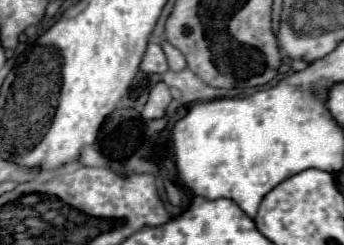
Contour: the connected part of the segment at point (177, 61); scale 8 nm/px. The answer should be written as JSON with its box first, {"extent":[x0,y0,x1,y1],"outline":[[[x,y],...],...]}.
{"extent":[161,42,187,72],"outline":[[[163,42],[161,46],[163,46],[163,52],[165,52],[167,60],[169,60],[169,68],[171,68],[173,72],[181,72],[181,70],[187,66],[185,56],[183,56],[175,46],[171,46],[169,42]]]}

